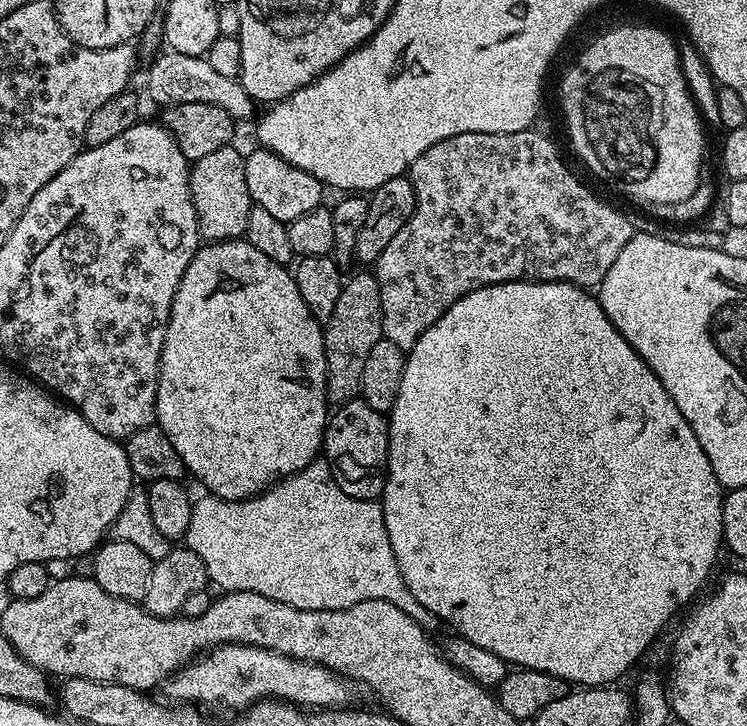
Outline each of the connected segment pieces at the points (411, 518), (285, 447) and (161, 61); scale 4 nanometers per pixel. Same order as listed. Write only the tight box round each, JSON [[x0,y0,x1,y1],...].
[[382,280,725,686],[155,238,330,500],[148,50,254,122]]

